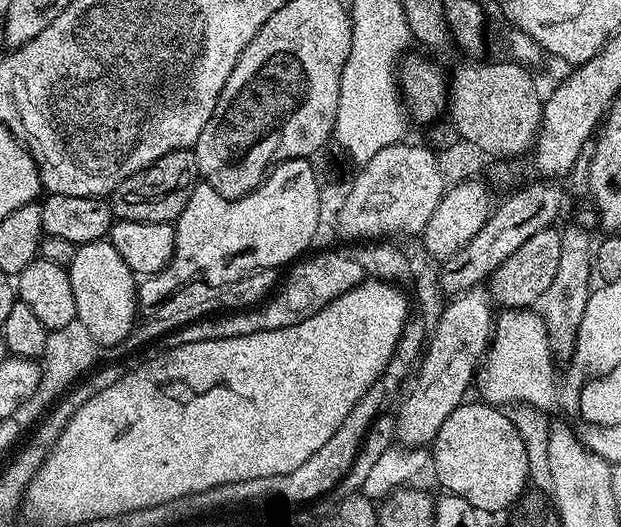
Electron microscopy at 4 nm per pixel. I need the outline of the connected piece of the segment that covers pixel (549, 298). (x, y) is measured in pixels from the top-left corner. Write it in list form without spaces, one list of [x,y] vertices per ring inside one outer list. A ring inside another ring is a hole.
[[[571,226],[560,231],[562,250],[558,270],[554,273],[554,281],[550,281],[550,289],[546,289],[538,304],[538,313],[544,319],[544,332],[548,334],[548,343],[552,346],[553,356],[557,360],[564,359],[567,355],[569,358],[575,352],[576,334],[586,311],[590,288],[594,283],[592,269],[594,239],[591,239],[592,235],[583,227]]]

